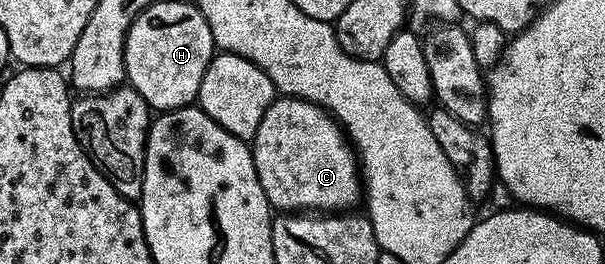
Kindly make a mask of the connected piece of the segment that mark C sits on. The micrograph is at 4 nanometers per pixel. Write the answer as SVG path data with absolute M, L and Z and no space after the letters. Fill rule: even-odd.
M288 97L275 98L259 122L258 131L251 140L251 150L259 185L263 185L270 208L278 212L345 213L362 202L363 180L353 144L345 138L341 124L314 103Z

